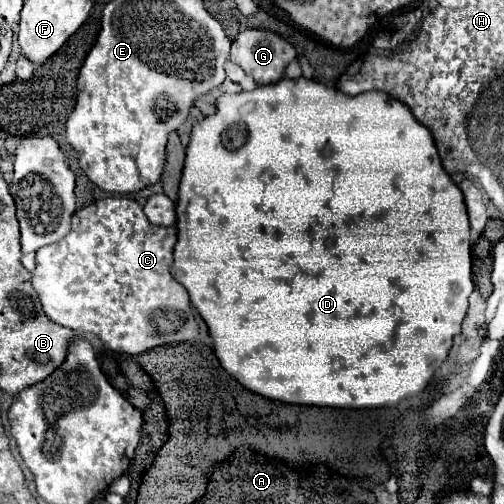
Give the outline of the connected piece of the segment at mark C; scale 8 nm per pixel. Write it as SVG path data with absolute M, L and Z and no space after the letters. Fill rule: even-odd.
M106 197L76 211L72 233L36 253L32 285L40 297L42 309L54 323L74 331L94 333L116 353L140 355L158 345L192 341L198 335L198 323L192 315L190 297L170 273L174 243L176 227L148 223L142 207L130 197Z

